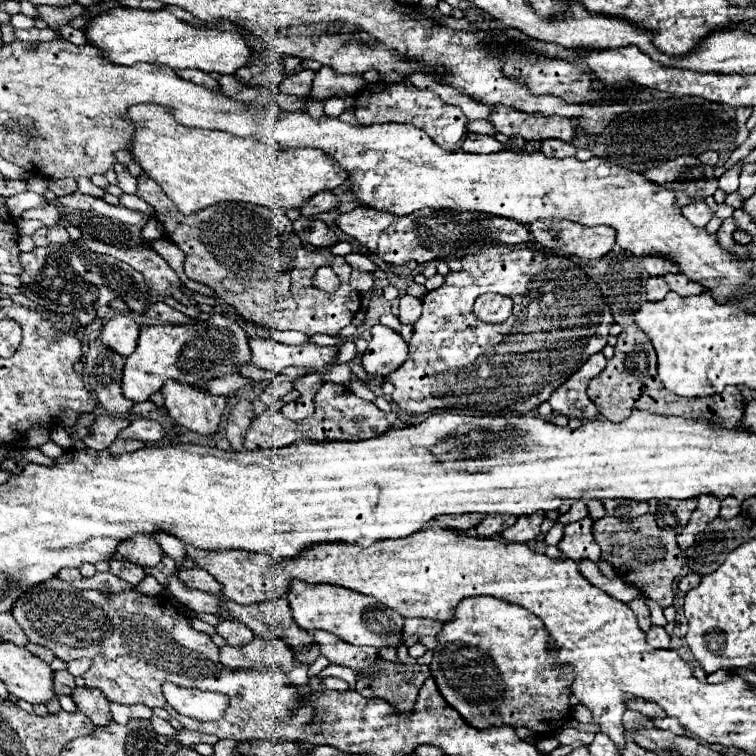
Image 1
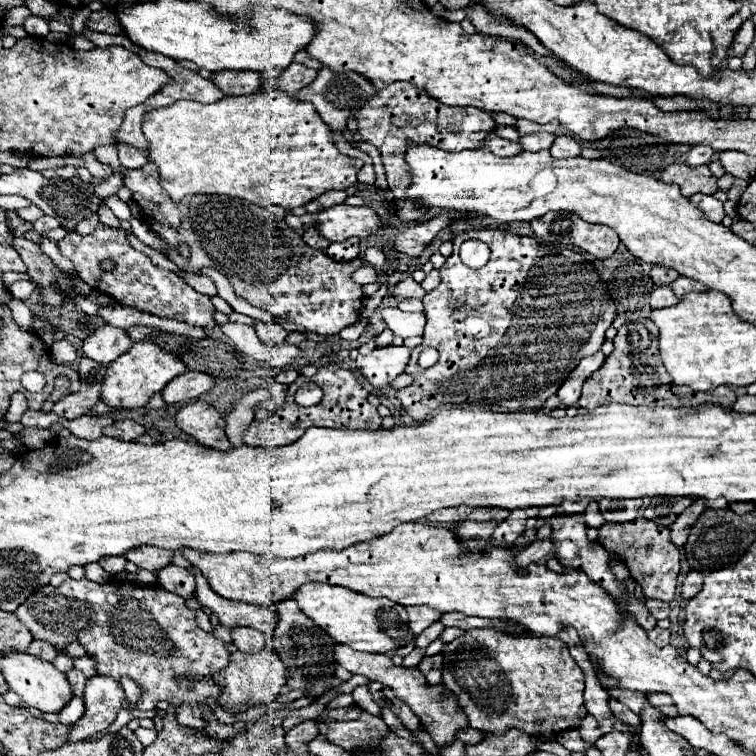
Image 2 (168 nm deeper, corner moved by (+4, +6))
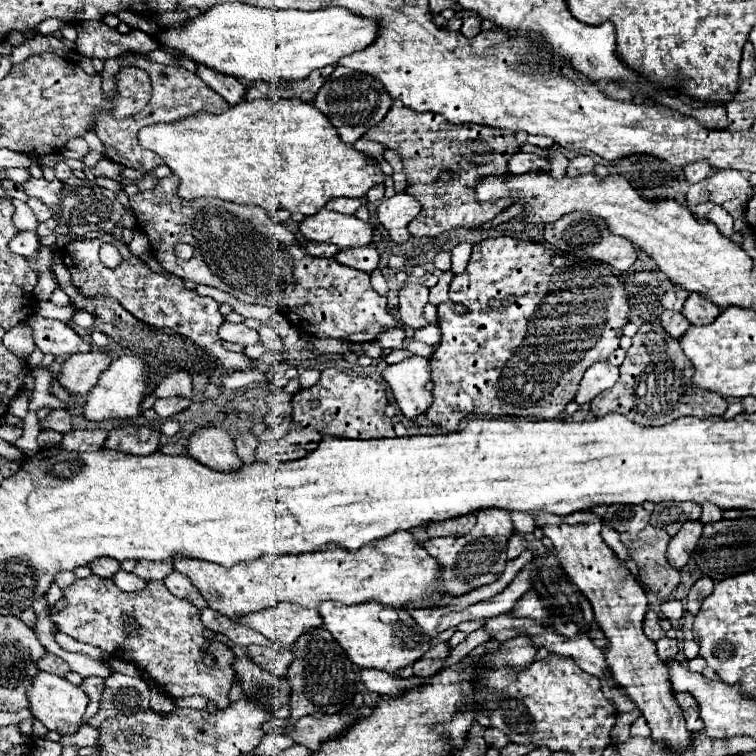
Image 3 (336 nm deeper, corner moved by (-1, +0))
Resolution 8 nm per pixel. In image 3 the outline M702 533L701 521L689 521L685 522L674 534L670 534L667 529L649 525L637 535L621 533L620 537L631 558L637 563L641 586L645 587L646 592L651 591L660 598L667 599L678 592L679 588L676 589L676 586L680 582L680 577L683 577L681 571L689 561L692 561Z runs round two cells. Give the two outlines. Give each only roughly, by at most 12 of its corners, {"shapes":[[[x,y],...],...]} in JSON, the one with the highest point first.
{"shapes":[[[701,521],[685,522],[672,534],[666,560],[682,571],[692,561]],[[649,525],[620,537],[641,586],[674,596],[683,574],[666,560],[672,534]]]}

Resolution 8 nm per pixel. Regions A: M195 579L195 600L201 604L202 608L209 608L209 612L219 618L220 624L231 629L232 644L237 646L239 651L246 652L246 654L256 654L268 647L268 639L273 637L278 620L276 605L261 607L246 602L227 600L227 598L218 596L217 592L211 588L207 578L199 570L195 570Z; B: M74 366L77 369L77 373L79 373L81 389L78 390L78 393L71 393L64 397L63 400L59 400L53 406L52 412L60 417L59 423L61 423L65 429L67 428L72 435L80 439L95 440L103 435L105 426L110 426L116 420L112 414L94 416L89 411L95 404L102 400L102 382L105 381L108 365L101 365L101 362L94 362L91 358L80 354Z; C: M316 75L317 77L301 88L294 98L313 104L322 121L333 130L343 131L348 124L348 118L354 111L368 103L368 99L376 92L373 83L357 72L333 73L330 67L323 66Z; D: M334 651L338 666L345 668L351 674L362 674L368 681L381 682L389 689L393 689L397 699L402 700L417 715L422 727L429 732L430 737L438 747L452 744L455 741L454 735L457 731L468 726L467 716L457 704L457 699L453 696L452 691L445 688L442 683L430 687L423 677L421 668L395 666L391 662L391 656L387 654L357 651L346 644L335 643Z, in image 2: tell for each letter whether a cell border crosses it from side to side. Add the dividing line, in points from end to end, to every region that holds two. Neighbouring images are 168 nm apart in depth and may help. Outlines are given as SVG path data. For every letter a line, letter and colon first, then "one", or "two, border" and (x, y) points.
A: two, border (229, 628), (234, 625), (253, 627), (264, 633), (268, 638)
B: two, border (89, 413), (84, 413), (73, 419), (60, 418)
C: one
D: one

